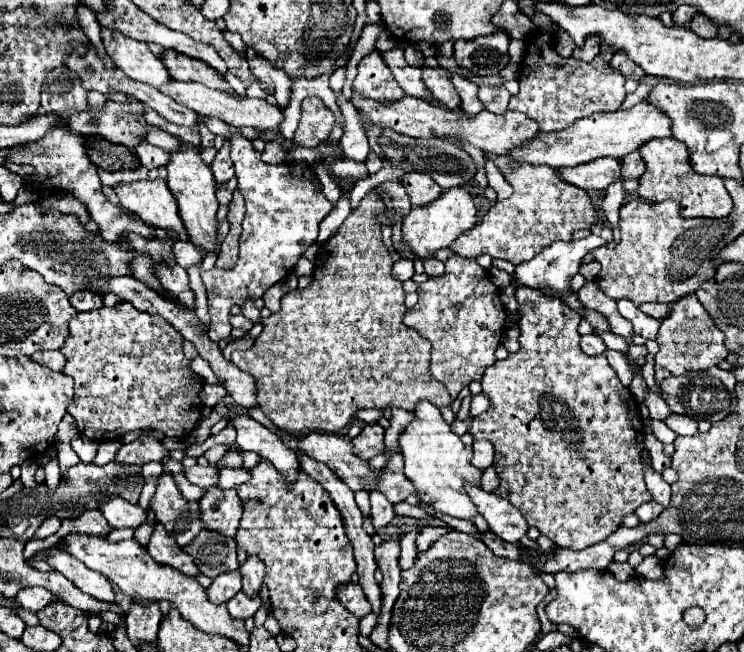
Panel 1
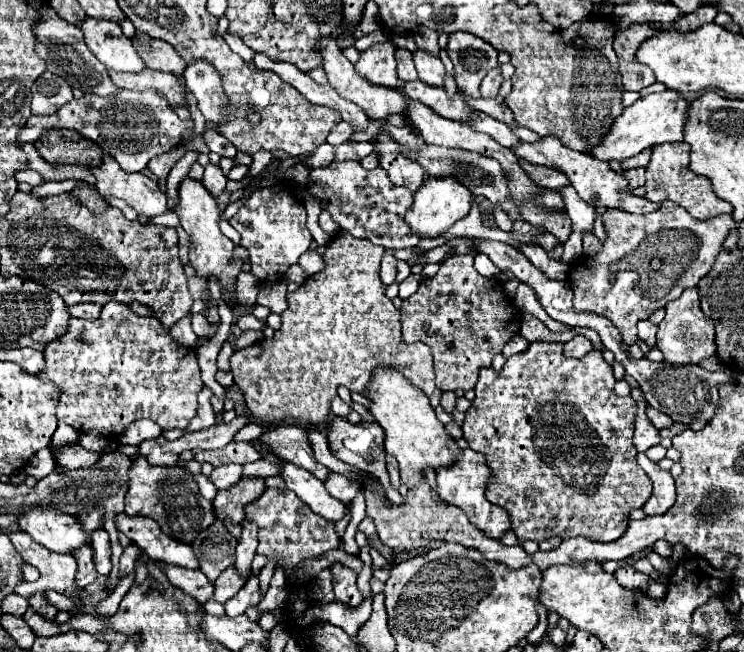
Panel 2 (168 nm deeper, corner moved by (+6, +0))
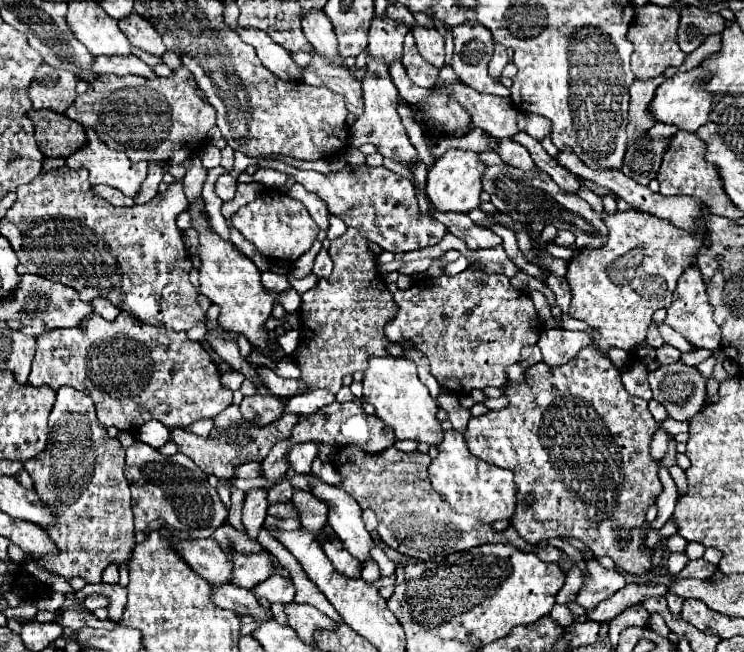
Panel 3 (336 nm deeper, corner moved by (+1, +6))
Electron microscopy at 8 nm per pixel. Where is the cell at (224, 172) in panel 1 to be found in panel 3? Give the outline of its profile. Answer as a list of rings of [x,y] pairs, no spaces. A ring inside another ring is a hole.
[[[220,175],[218,181],[216,181],[216,195],[222,199],[222,201],[230,201],[236,193],[236,185],[238,181],[232,177],[232,175]]]

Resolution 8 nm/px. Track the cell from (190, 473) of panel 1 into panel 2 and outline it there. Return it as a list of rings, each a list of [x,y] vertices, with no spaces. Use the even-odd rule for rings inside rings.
[[[229,463],[229,465],[221,465],[213,471],[211,475],[211,481],[215,483],[217,489],[229,489],[231,485],[239,483],[243,479],[241,475],[243,471],[243,465],[237,465],[237,463]]]

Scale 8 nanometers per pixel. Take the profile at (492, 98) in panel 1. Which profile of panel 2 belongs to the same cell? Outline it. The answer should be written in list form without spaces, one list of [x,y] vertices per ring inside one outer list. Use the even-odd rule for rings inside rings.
[[[495,67],[491,69],[483,83],[481,83],[481,97],[497,97],[497,91],[499,91],[499,85],[503,81],[503,75],[501,75],[501,67]]]

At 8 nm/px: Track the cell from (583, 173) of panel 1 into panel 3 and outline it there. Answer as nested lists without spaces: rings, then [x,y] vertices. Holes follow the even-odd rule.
[[[510,139],[502,141],[502,145],[498,147],[498,153],[500,153],[500,157],[502,157],[508,165],[514,165],[514,167],[518,167],[518,169],[522,169],[522,171],[536,171],[536,169],[538,169],[536,163],[532,161],[530,153],[528,153],[522,145],[518,145],[518,143],[510,141]]]

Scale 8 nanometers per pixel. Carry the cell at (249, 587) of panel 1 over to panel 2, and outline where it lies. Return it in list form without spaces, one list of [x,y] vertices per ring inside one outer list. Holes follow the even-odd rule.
[[[241,523],[241,539],[235,553],[235,567],[243,577],[251,575],[251,561],[257,551],[257,527],[253,523]]]

